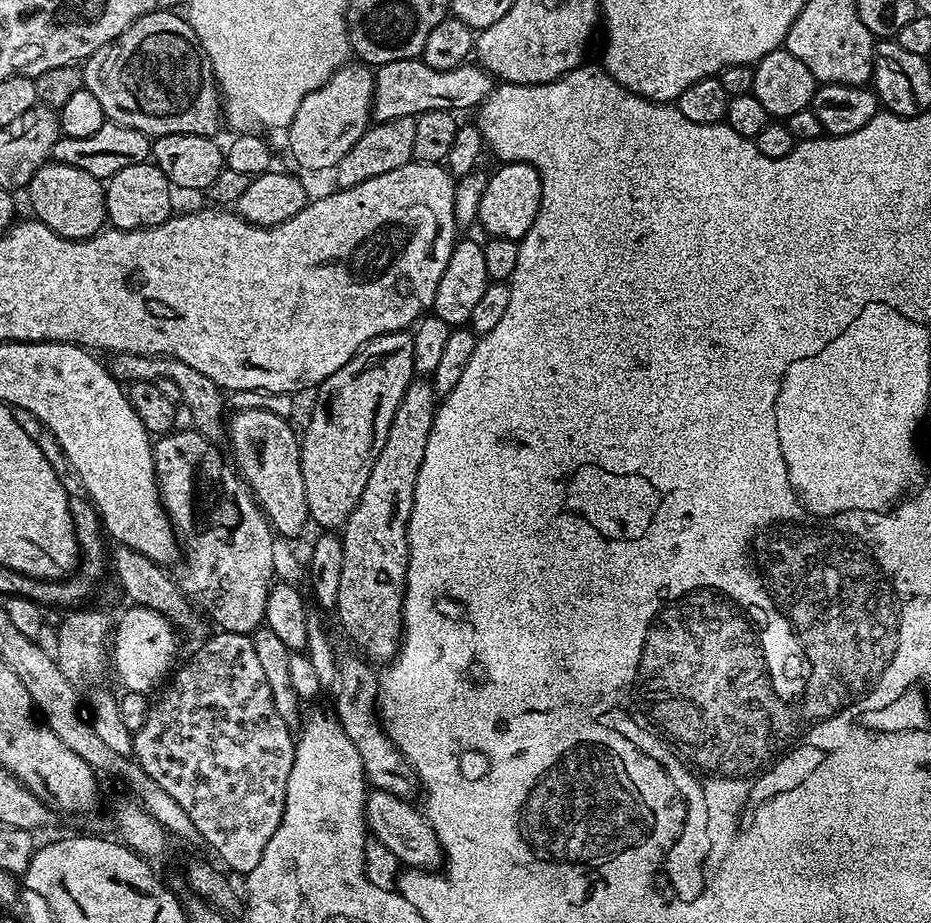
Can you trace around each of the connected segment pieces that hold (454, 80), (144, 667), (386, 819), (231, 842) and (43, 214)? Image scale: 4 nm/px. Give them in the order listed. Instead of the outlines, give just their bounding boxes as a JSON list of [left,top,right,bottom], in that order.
[[372,59,494,124],[110,606,177,693],[364,790,442,870],[133,630,296,874],[26,162,108,240]]

